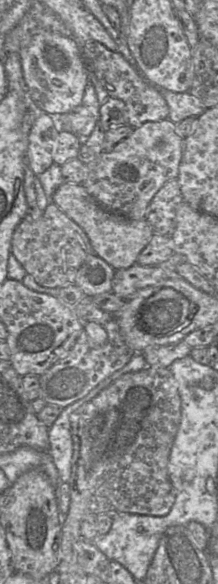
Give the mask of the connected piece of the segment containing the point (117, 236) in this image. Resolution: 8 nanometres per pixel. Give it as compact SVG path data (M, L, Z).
M64 182L53 194L51 202L56 204L84 230L95 254L115 270L127 269L136 264L139 254L154 235L146 219L130 220L121 215L106 211L86 191L82 184Z

